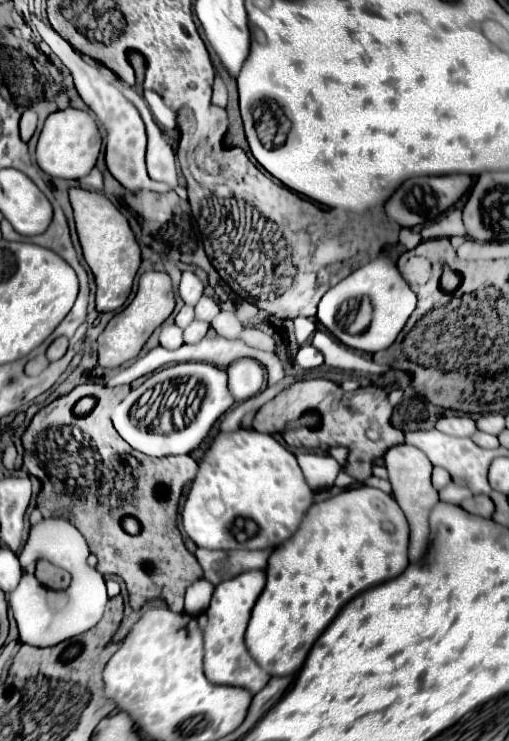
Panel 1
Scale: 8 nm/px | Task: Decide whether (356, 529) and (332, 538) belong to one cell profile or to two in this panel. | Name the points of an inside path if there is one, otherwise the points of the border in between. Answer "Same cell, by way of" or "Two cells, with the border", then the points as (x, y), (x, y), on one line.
Same cell, by way of (341, 533)

